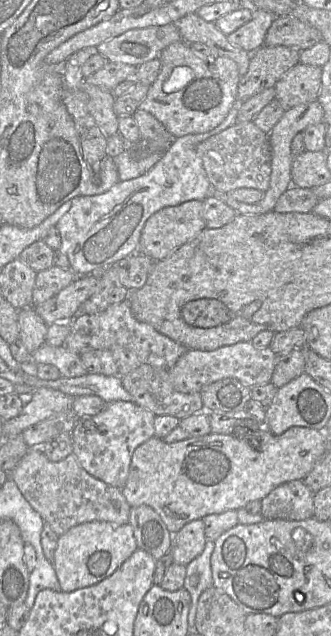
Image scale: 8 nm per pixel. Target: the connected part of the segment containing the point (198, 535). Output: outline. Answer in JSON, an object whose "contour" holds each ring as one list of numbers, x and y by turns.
{"contour":[[202,519,193,520,185,524,177,533,172,535,172,543,169,553,173,562,180,565,188,565,204,550,207,538]]}

